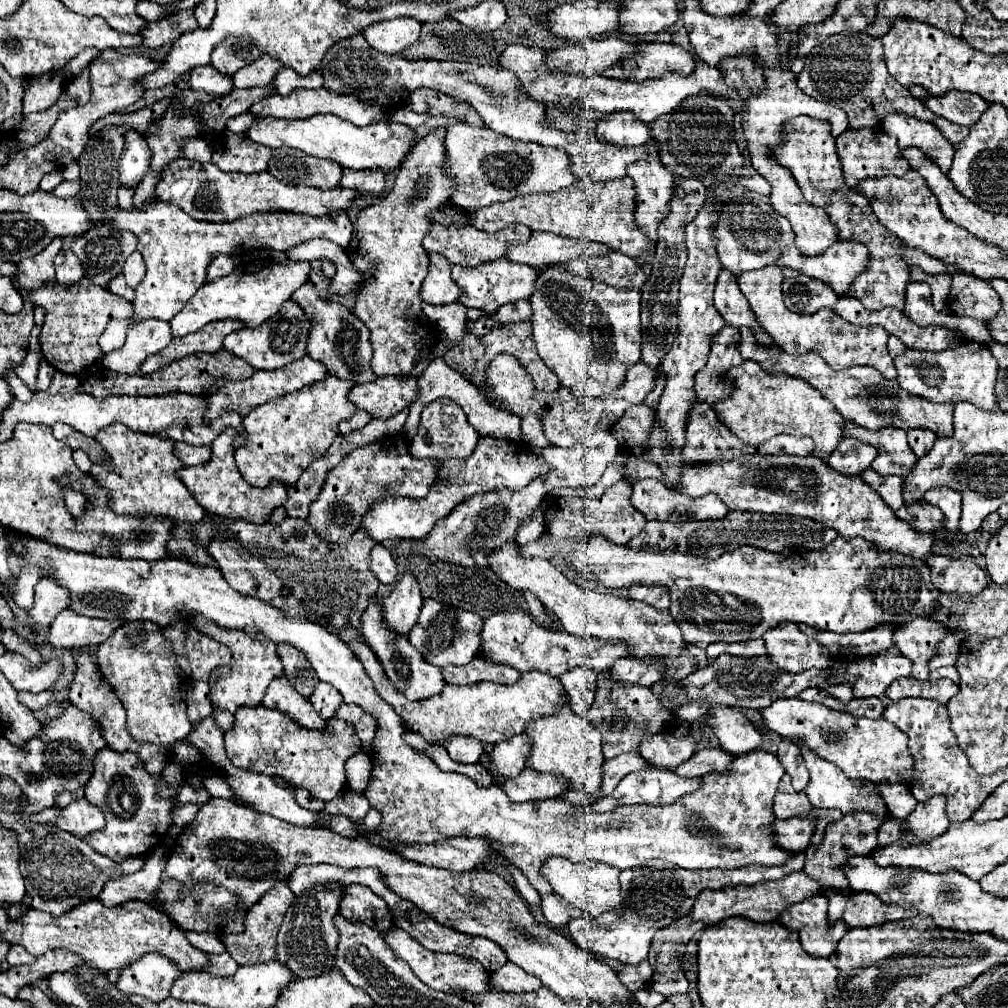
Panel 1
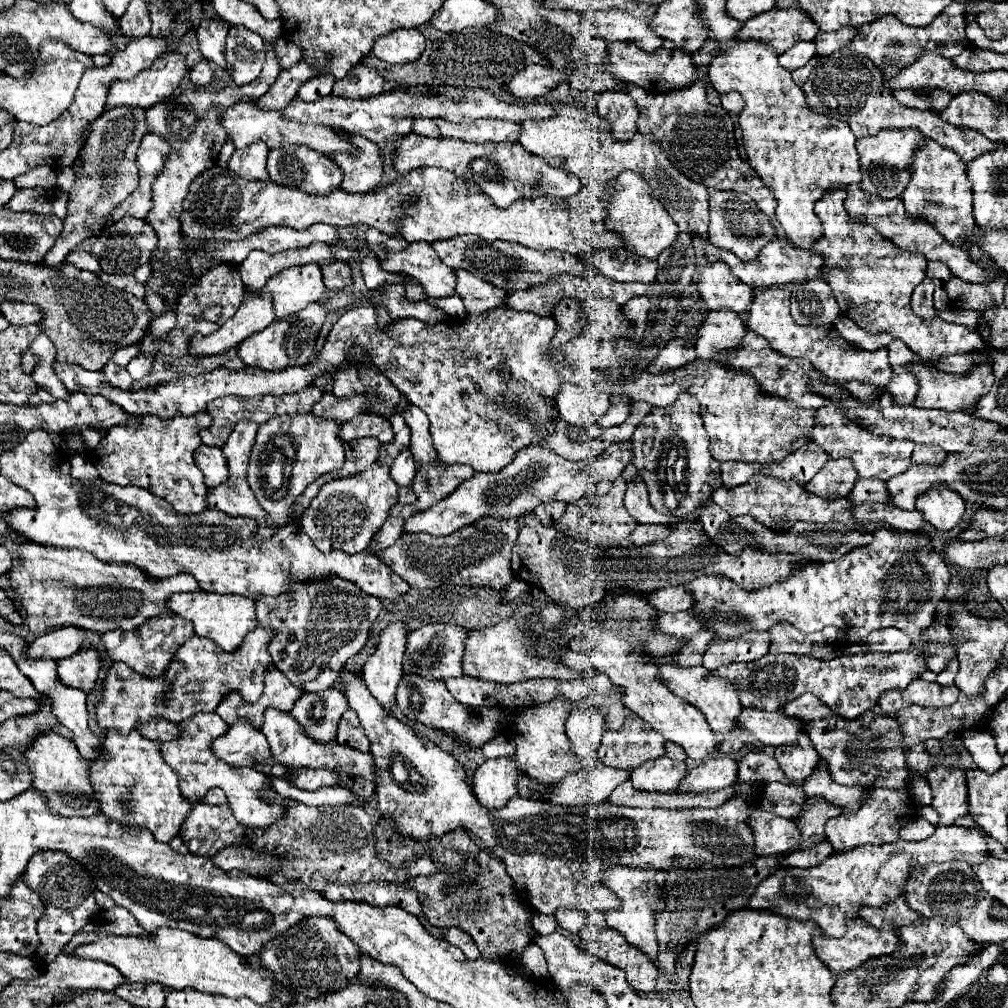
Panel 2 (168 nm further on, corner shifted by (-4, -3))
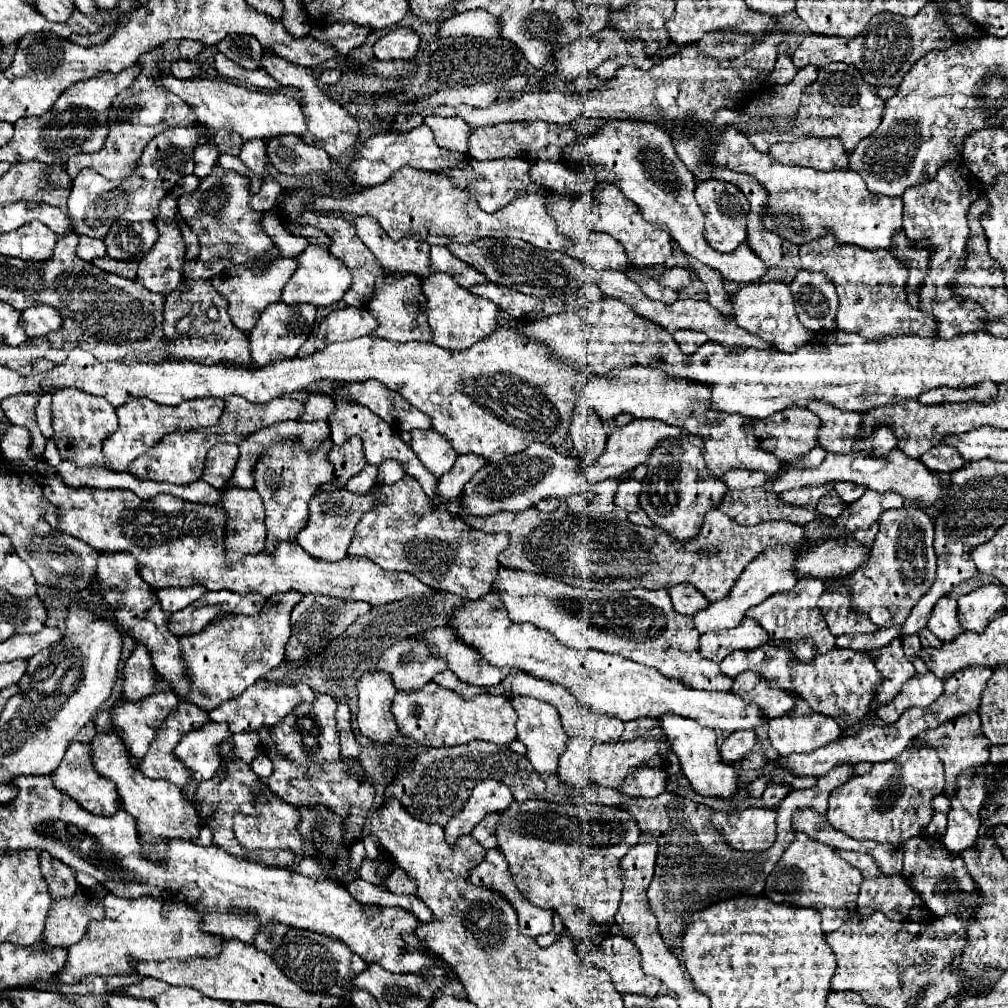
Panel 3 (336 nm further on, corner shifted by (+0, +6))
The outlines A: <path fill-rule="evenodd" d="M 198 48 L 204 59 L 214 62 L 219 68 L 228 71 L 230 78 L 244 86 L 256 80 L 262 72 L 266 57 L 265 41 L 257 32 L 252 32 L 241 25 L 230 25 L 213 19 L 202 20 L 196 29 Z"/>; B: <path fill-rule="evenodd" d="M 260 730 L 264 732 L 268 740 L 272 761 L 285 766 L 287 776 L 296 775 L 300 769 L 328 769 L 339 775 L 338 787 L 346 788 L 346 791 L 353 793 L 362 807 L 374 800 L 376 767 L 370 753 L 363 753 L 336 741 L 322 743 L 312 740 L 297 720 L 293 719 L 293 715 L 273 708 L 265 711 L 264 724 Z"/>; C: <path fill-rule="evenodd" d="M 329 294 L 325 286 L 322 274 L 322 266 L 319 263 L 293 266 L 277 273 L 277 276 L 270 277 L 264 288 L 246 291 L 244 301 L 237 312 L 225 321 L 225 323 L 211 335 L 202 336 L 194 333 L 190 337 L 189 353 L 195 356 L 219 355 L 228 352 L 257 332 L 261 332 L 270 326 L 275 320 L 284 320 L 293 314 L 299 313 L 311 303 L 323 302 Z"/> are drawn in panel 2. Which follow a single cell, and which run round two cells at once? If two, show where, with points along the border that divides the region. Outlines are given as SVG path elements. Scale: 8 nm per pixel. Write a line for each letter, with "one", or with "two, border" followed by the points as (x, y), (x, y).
A: two, border (230, 25), (225, 38), (224, 51), (225, 66), (228, 70)
B: one
C: two, border (249, 292), (268, 296), (272, 301), (276, 319)

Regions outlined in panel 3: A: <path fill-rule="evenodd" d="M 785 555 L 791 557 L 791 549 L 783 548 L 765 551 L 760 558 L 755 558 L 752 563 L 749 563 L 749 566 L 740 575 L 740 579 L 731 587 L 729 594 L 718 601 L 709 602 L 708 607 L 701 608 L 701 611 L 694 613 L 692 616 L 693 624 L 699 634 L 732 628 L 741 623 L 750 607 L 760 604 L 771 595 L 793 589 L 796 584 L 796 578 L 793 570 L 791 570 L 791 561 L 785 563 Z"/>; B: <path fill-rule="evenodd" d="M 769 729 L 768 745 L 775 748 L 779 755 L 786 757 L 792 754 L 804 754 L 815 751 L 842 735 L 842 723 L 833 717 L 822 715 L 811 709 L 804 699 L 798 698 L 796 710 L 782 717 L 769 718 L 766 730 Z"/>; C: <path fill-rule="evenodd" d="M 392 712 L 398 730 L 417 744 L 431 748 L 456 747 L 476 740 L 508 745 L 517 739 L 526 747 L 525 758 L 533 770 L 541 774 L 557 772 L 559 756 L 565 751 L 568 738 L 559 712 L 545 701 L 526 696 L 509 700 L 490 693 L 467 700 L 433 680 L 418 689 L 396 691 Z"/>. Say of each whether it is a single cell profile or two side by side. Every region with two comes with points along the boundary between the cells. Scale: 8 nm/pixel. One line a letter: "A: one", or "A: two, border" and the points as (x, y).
A: one
B: one
C: two, border (511, 700), (510, 704), (515, 711), (516, 738)

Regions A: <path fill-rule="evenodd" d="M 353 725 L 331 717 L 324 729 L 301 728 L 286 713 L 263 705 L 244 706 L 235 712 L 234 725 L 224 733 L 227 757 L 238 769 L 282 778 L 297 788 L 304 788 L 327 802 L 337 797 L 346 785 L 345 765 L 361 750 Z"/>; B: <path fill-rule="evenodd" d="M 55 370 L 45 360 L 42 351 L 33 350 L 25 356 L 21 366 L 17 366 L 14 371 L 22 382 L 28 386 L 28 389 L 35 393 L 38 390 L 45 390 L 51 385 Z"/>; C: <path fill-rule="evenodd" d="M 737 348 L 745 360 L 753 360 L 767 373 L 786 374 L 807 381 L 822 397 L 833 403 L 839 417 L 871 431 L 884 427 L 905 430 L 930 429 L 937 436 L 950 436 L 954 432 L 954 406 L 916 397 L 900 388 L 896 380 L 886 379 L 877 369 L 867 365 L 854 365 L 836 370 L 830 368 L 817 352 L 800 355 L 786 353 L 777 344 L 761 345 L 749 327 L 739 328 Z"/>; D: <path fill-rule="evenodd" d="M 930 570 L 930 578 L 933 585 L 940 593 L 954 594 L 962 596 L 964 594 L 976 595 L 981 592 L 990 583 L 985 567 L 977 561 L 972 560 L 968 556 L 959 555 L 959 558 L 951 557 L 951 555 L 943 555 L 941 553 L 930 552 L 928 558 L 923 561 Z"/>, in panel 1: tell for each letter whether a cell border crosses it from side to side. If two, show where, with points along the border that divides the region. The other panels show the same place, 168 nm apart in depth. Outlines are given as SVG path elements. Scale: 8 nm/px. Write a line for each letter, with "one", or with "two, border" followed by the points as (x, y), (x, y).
A: one
B: two, border (44, 358), (38, 364), (34, 381), (34, 385), (38, 389)
C: one
D: one

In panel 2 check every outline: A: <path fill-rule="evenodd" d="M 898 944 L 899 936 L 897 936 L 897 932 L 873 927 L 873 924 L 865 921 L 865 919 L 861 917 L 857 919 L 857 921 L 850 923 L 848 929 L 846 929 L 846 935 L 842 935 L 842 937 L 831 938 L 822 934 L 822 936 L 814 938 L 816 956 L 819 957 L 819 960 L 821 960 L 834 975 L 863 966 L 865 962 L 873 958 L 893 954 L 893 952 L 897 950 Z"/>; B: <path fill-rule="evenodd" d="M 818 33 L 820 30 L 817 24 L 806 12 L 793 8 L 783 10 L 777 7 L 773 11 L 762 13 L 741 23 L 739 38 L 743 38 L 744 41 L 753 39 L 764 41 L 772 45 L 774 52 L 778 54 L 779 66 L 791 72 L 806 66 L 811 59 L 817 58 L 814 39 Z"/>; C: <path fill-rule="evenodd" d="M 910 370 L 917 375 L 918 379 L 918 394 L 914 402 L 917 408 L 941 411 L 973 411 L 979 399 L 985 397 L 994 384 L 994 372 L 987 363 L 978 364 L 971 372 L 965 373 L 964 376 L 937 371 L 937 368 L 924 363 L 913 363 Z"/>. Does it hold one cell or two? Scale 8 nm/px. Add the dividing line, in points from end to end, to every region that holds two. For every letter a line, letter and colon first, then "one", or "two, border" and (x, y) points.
A: one
B: two, border (813, 41), (798, 41), (778, 55)
C: one

